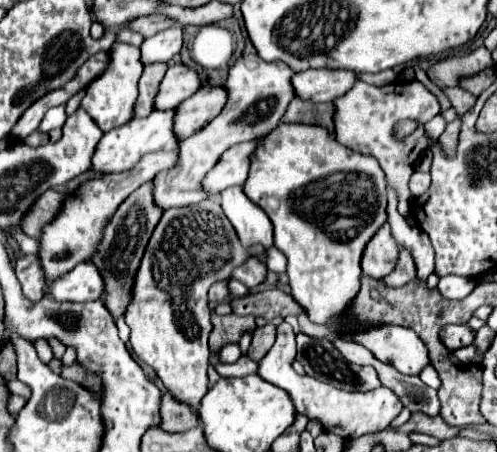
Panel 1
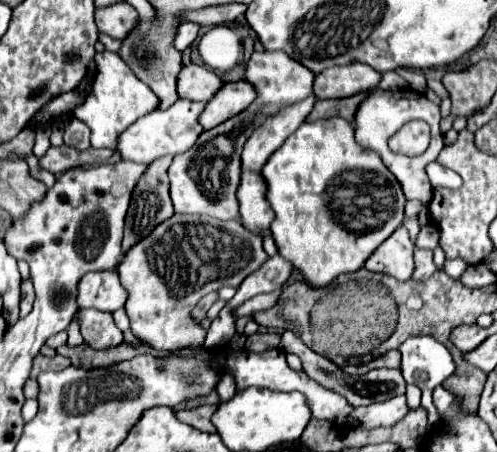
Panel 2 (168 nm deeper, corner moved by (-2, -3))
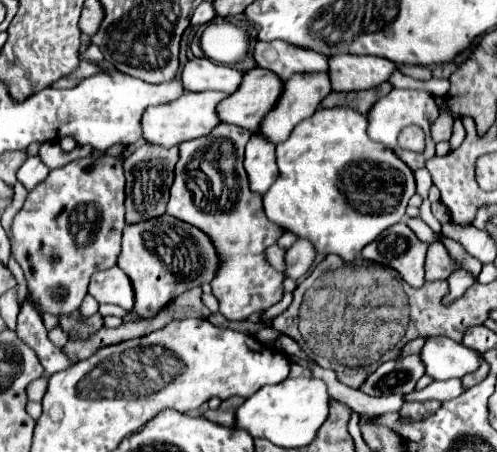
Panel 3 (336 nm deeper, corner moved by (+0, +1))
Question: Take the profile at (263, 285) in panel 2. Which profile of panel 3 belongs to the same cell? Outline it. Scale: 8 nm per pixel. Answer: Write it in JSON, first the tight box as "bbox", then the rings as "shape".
{"bbox":[286,240,316,280],"shape":[[[298,240],[286,252],[286,276],[298,280],[302,278],[316,260],[316,248],[308,244],[308,240]]]}

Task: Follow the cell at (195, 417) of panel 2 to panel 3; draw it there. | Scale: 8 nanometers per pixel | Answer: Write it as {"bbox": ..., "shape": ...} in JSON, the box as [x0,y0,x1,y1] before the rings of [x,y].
{"bbox":[204,396,244,426],"shape":[[[242,396],[228,398],[228,400],[224,400],[224,402],[220,404],[218,410],[208,410],[208,412],[204,414],[204,418],[212,420],[212,422],[216,422],[216,424],[222,424],[222,426],[234,426],[234,424],[236,424],[234,412],[236,412],[236,408],[238,408],[242,402],[244,402]]]}

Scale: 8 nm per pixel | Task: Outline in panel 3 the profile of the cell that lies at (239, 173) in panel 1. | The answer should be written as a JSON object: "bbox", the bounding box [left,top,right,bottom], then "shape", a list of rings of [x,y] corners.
{"bbox":[260,72,332,144],"shape":[[[302,72],[302,74],[296,74],[292,76],[286,84],[284,84],[284,92],[276,104],[276,108],[272,112],[266,114],[262,126],[260,126],[260,134],[266,136],[270,142],[274,144],[280,144],[286,140],[286,136],[292,132],[292,128],[310,118],[316,108],[320,106],[320,102],[332,92],[332,86],[330,86],[330,80],[328,80],[328,72]]]}

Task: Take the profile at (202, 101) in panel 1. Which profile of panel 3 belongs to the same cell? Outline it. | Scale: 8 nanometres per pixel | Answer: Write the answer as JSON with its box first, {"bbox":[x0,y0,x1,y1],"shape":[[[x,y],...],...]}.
{"bbox":[218,68,284,132],"shape":[[[254,68],[244,74],[240,88],[218,104],[218,116],[224,122],[256,132],[260,120],[276,106],[282,88],[284,82],[280,76],[264,68]]]}

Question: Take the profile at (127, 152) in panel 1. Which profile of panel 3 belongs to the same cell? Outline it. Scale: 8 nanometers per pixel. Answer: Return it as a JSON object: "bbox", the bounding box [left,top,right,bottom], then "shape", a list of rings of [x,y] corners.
{"bbox":[142,92,228,148],"shape":[[[186,92],[184,96],[180,96],[178,100],[174,100],[170,104],[148,108],[142,118],[144,140],[170,148],[170,146],[178,146],[186,140],[208,136],[208,132],[212,128],[216,128],[216,124],[222,122],[216,114],[216,106],[224,98],[228,98],[228,94],[224,94],[224,92]]]}

